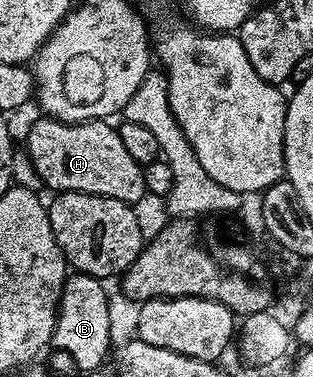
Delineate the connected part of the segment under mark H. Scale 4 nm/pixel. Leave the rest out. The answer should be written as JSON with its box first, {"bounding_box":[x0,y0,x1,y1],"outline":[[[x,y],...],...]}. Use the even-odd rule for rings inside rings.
{"bounding_box":[24,116,147,204],"outline":[[[49,116],[39,119],[39,122],[31,124],[26,134],[24,153],[32,160],[47,191],[84,192],[131,204],[138,204],[141,198],[147,197],[144,167],[132,160],[117,129],[109,121],[60,122]]]}

